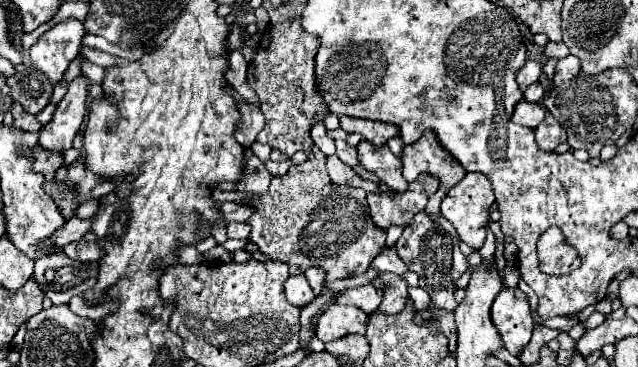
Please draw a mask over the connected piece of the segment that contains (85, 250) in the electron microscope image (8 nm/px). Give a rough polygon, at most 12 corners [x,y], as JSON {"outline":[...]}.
{"outline":[[75,241],[63,253],[75,261],[99,261],[103,249],[93,241]]}

